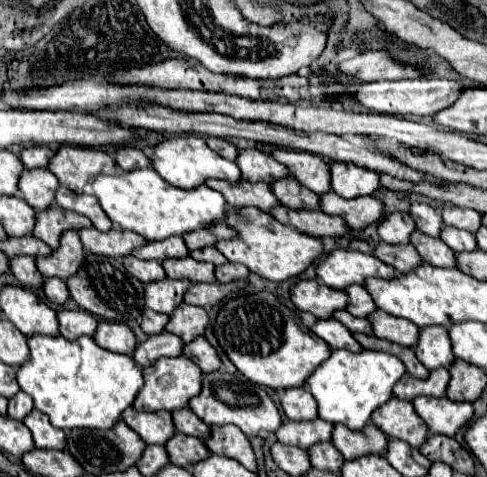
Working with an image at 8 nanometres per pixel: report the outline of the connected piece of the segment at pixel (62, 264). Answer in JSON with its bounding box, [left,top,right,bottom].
[36,231,84,279]

